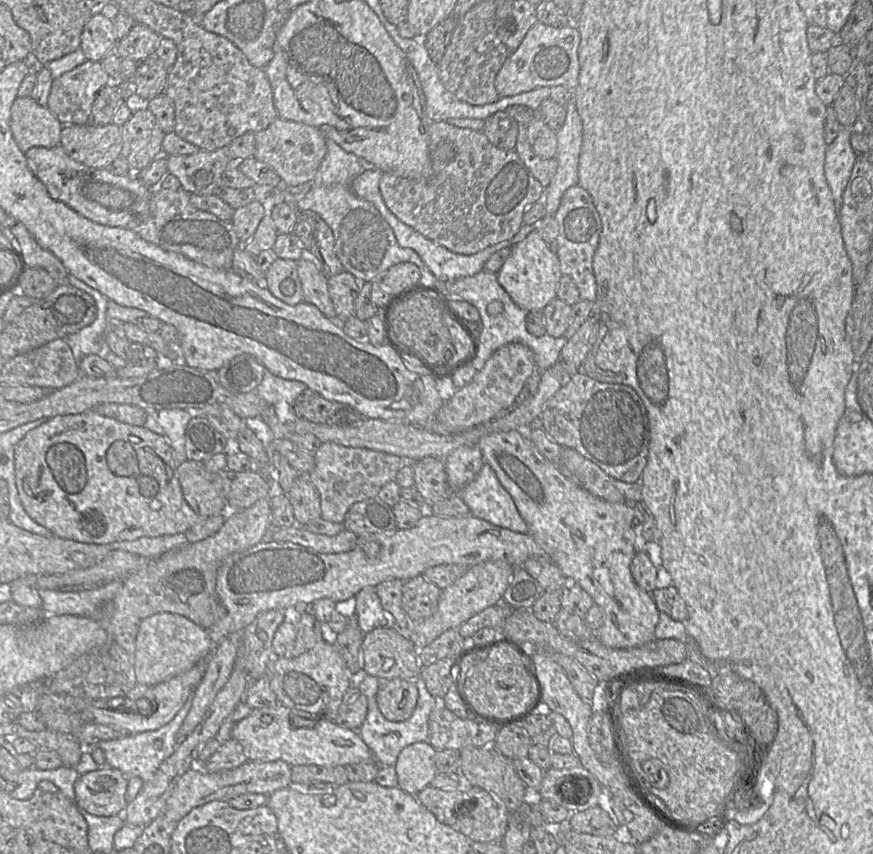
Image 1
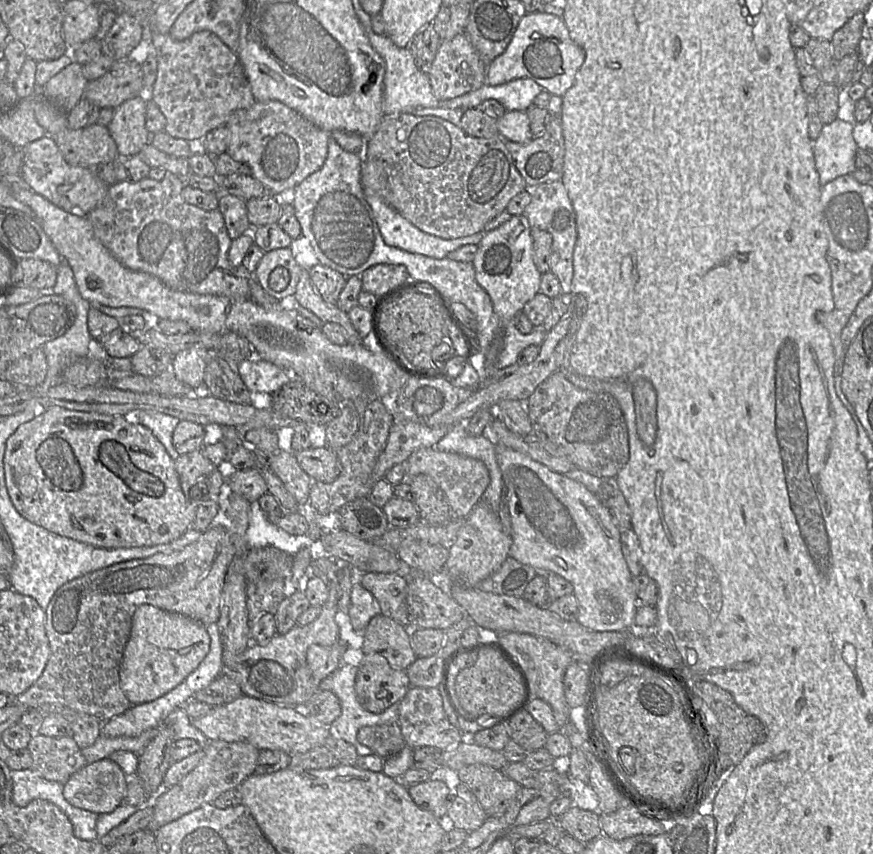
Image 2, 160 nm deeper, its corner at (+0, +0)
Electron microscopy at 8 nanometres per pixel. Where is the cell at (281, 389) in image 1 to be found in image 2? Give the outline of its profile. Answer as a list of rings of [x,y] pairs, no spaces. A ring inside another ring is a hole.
[[[257,356],[243,360],[238,372],[252,393],[272,394],[294,378],[288,371]]]

